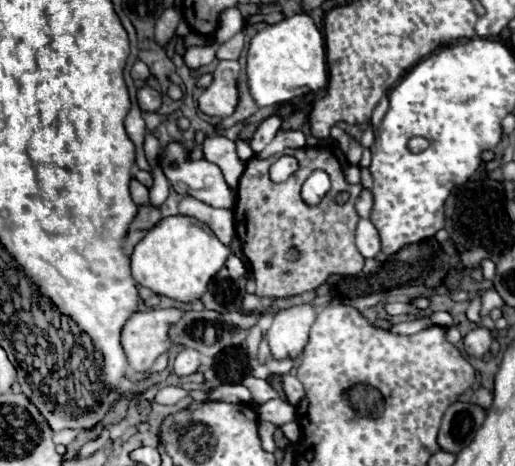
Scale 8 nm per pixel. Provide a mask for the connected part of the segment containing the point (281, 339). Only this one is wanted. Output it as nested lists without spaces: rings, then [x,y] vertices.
[[[312,304],[280,310],[266,332],[274,358],[298,358],[308,344],[308,334],[314,320],[316,308]]]

